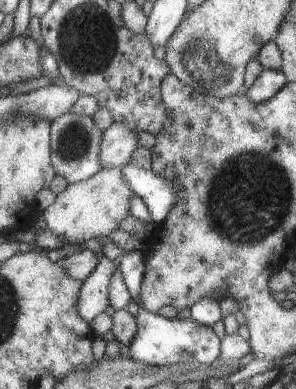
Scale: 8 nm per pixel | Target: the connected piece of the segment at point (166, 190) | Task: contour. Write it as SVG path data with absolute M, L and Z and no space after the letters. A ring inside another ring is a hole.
M132 164L120 168L136 196L146 203L152 224L164 223L179 198L180 188L175 187L171 180L152 169L141 169Z

